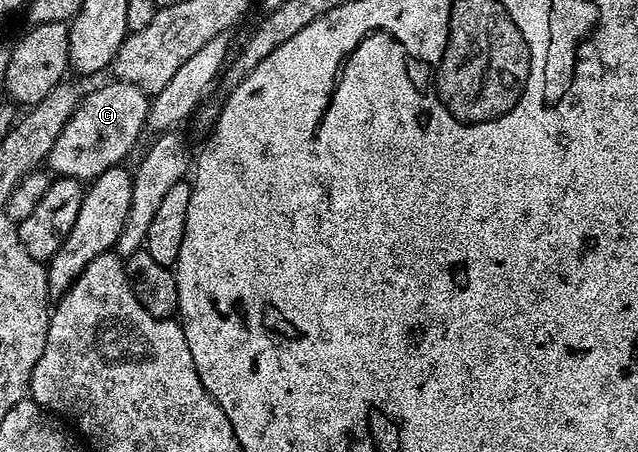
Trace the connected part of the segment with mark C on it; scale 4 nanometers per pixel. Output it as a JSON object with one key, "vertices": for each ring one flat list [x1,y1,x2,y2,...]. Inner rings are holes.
{"vertices":[[113,79,110,85,102,89,86,92,77,102,77,109,67,119,63,131,59,131,53,149,47,158,47,165,54,169,57,177,73,177,82,183,92,183,103,171,120,166,121,161,137,145,141,137,141,129,146,128,145,120,149,114,150,98,142,89,120,79]]}

